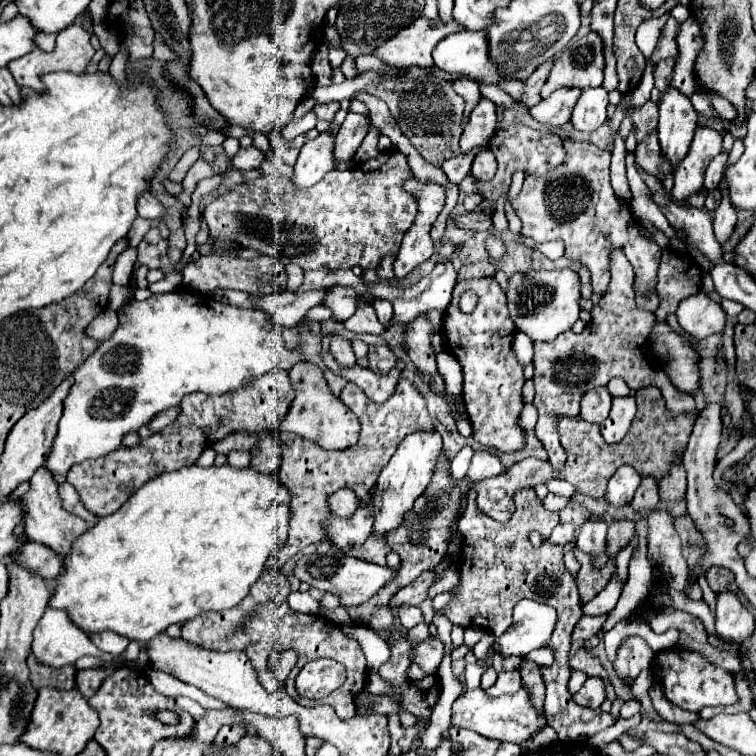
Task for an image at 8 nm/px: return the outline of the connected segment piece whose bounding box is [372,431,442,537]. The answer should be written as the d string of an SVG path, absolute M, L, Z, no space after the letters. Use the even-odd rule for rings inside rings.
M412 433L408 435L400 447L398 453L392 455L390 463L382 469L378 477L378 487L376 487L376 497L374 497L374 529L372 533L378 537L384 537L386 533L398 529L402 525L406 511L414 507L414 501L426 491L432 475L434 475L434 465L442 449L442 439L438 433Z

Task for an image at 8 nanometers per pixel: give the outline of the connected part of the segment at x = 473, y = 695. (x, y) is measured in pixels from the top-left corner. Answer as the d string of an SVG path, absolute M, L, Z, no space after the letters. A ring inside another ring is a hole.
M466 689L452 705L452 727L464 727L470 731L480 733L482 737L496 739L502 743L520 743L522 739L528 739L534 731L546 727L544 713L536 713L536 709L530 703L528 689L520 689L514 695L502 695L502 697L488 697L482 689Z

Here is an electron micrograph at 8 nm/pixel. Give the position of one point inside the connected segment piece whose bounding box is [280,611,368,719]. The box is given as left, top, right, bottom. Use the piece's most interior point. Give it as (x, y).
(311, 637)

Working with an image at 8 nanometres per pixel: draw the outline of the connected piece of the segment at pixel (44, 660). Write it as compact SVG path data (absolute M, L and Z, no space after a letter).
M46 609L44 617L40 619L38 627L34 629L34 643L32 643L32 653L34 657L42 663L42 665L48 665L48 667L54 667L54 669L60 669L68 663L76 663L76 659L84 657L84 655L94 655L94 657L100 657L104 661L112 661L112 655L108 653L102 653L90 639L86 633L82 633L82 629L76 629L68 617L68 613L60 611L60 609Z

